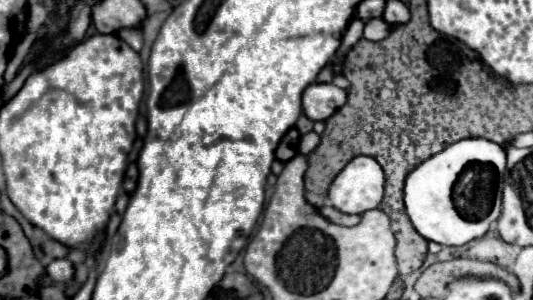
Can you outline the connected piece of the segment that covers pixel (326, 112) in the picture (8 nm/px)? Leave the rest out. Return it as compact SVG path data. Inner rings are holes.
M312 83L302 95L302 109L312 121L326 121L346 103L346 91L332 83Z

